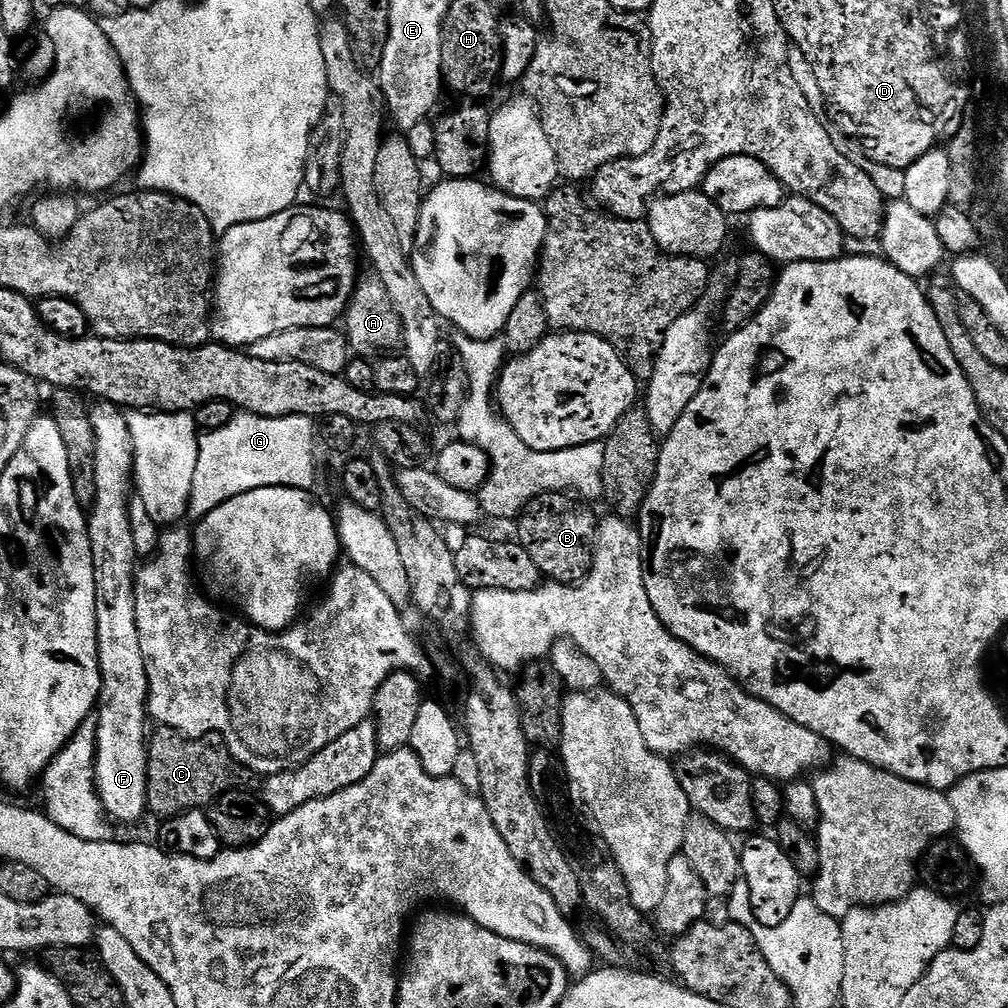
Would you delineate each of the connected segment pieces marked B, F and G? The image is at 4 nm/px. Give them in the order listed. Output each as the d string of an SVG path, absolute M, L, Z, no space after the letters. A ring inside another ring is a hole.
M547 492L531 500L519 517L518 542L527 550L530 558L534 558L534 566L538 566L541 577L547 578L551 583L579 584L588 577L596 546L598 516L587 506L589 507L587 503L571 495Z
M100 402L91 409L96 461L94 462L94 502L87 513L90 550L94 558L94 586L96 587L96 641L98 662L102 674L96 731L96 793L105 813L117 825L136 824L148 812L148 675L142 658L142 642L138 638L136 621L136 573L138 557L130 530L128 501L134 488L134 446L130 438L127 415L117 405Z
M236 414L229 424L222 426L222 430L214 430L213 432L203 433L199 437L200 449L198 450L198 466L194 470L194 486L190 490L190 502L188 503L188 516L193 521L199 522L204 519L206 514L210 514L210 510L214 510L218 506L222 506L222 502L230 502L230 498L234 498L238 494L246 494L250 490L258 490L259 488L303 488L311 489L312 483L316 480L316 456L312 453L312 440L317 439L318 432L314 427L313 421L306 416L287 416L286 418L266 418L265 416L254 416L251 414Z

